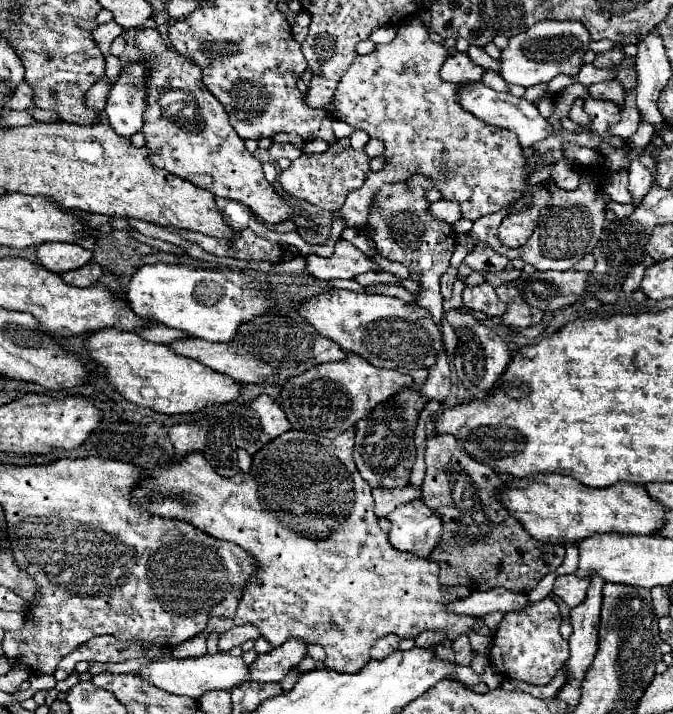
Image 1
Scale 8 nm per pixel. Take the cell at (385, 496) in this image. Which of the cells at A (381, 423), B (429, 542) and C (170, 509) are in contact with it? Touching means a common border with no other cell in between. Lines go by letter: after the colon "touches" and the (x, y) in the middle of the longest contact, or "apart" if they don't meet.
A: touches (390, 487)
B: touches (402, 504)
C: touches (373, 504)

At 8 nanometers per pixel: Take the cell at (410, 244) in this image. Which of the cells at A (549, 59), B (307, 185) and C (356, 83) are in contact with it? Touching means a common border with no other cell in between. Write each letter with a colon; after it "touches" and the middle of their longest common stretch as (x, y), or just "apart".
A: apart
B: apart
C: touches (376, 194)

